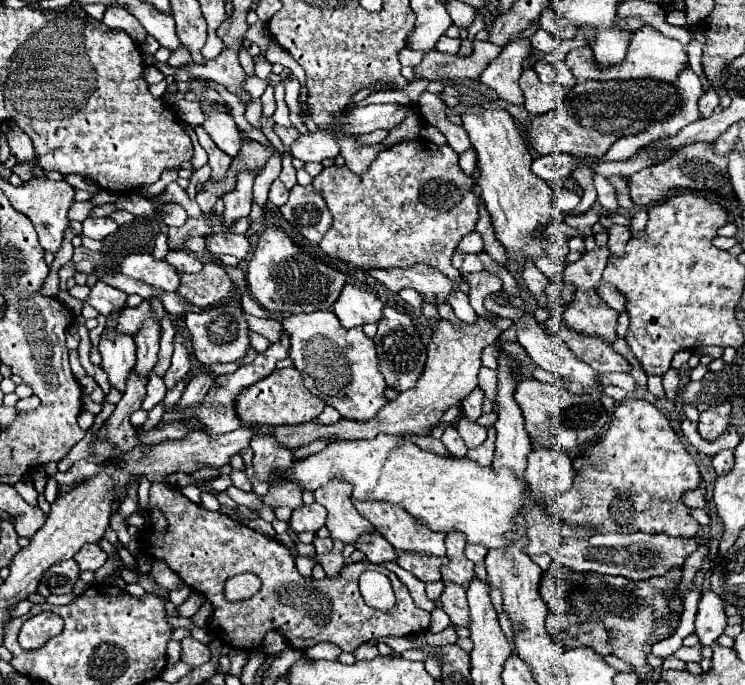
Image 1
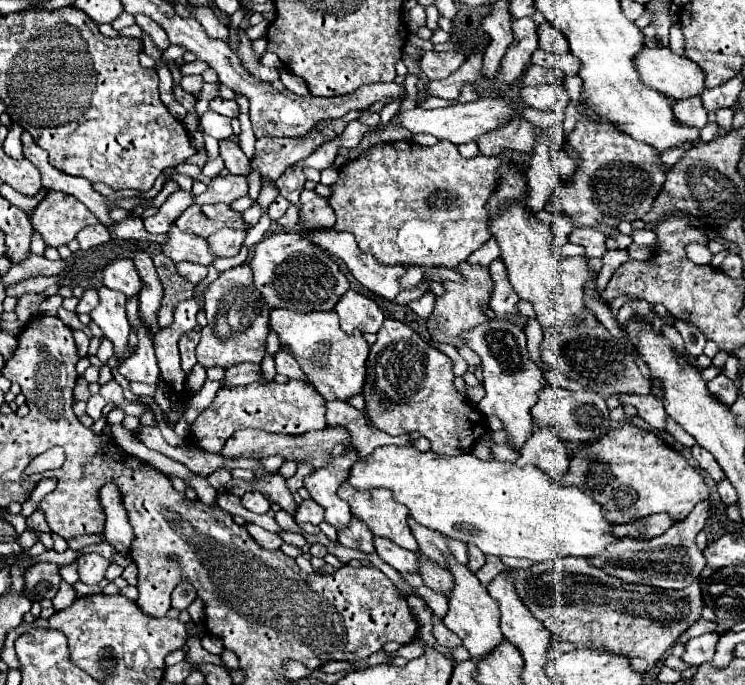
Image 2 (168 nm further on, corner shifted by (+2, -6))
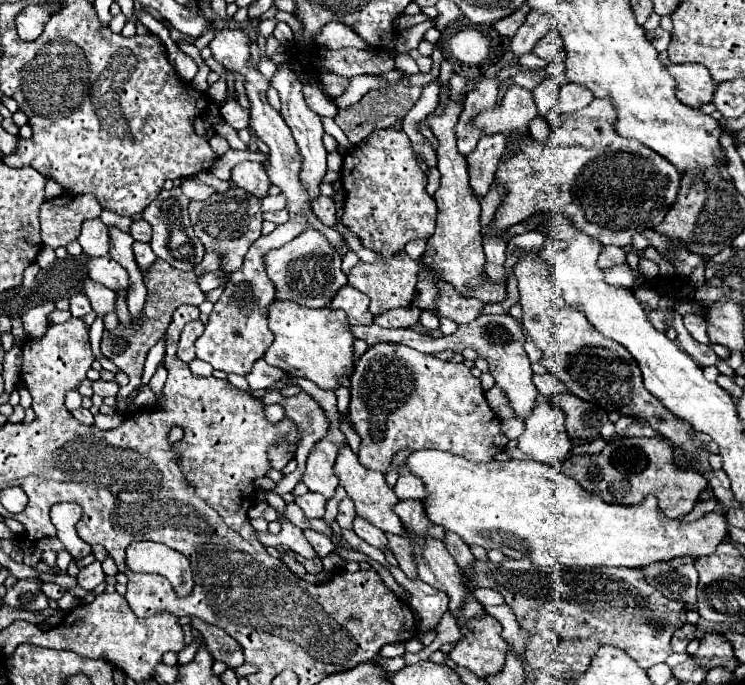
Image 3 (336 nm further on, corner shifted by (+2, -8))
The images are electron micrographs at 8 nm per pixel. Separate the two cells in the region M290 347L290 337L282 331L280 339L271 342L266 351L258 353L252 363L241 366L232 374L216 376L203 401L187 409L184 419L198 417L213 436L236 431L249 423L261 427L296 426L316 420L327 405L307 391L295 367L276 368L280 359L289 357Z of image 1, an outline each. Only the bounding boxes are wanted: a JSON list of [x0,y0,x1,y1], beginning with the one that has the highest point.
[[184,331,290,436],[236,367,326,426]]

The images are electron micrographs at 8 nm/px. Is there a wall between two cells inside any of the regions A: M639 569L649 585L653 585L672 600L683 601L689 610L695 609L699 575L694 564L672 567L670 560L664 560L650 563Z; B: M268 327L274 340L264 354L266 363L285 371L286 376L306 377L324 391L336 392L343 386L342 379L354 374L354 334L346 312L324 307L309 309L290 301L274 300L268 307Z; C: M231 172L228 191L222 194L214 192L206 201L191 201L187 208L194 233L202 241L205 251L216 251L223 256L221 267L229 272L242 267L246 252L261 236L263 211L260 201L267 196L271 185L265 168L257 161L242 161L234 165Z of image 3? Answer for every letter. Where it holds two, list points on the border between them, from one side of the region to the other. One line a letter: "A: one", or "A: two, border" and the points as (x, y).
A: one
B: one
C: two, border (231, 186), (241, 187), (260, 198)

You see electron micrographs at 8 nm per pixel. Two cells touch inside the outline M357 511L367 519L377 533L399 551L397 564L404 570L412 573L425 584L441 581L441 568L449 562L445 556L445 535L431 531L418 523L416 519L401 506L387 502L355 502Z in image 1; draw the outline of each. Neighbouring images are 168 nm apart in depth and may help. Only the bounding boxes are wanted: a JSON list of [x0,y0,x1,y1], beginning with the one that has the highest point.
[[355,502,445,556],[397,552,449,584]]

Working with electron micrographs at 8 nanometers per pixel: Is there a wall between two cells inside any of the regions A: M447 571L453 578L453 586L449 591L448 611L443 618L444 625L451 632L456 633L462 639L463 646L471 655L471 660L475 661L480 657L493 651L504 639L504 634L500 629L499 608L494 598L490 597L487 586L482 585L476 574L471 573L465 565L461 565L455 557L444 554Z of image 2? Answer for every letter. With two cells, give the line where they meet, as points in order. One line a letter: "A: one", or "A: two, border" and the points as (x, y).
A: one

